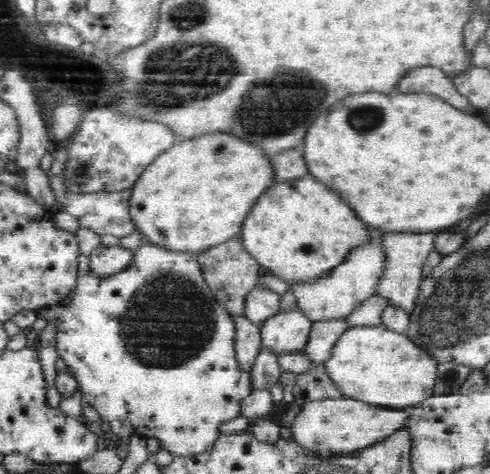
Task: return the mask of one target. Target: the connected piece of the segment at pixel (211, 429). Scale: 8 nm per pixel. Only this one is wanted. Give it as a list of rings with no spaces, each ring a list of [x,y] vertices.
[[[142,242],[132,251],[131,262],[116,274],[98,278],[87,272],[78,278],[72,290],[72,300],[68,305],[57,304],[50,309],[44,308],[38,314],[57,320],[56,350],[59,357],[66,362],[67,369],[74,375],[81,392],[81,404],[89,404],[96,409],[102,419],[129,422],[136,433],[143,437],[156,438],[160,448],[174,457],[202,454],[214,448],[221,437],[221,426],[242,415],[242,399],[246,398],[253,389],[251,374],[241,370],[235,351],[235,326],[229,312],[214,298],[213,292],[204,281],[201,267],[195,253],[166,249],[154,243]]]

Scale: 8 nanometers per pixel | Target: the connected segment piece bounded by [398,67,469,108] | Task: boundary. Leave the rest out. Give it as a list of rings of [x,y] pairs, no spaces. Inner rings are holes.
[[[422,67],[410,70],[402,82],[398,82],[398,90],[423,91],[444,98],[454,108],[468,108],[468,97],[456,89],[452,76],[436,67]]]

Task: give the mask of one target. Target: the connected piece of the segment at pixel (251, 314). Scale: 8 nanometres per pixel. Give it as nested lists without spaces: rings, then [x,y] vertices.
[[[257,285],[245,296],[243,316],[252,324],[261,326],[280,311],[280,295],[262,285]]]

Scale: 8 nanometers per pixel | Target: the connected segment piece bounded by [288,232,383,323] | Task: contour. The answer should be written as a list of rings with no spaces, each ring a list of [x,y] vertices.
[[[374,232],[371,244],[362,249],[353,250],[345,262],[334,268],[326,277],[310,282],[289,284],[292,296],[296,298],[296,308],[314,322],[328,322],[347,317],[368,297],[373,296],[375,284],[382,274],[383,251],[380,236]]]

